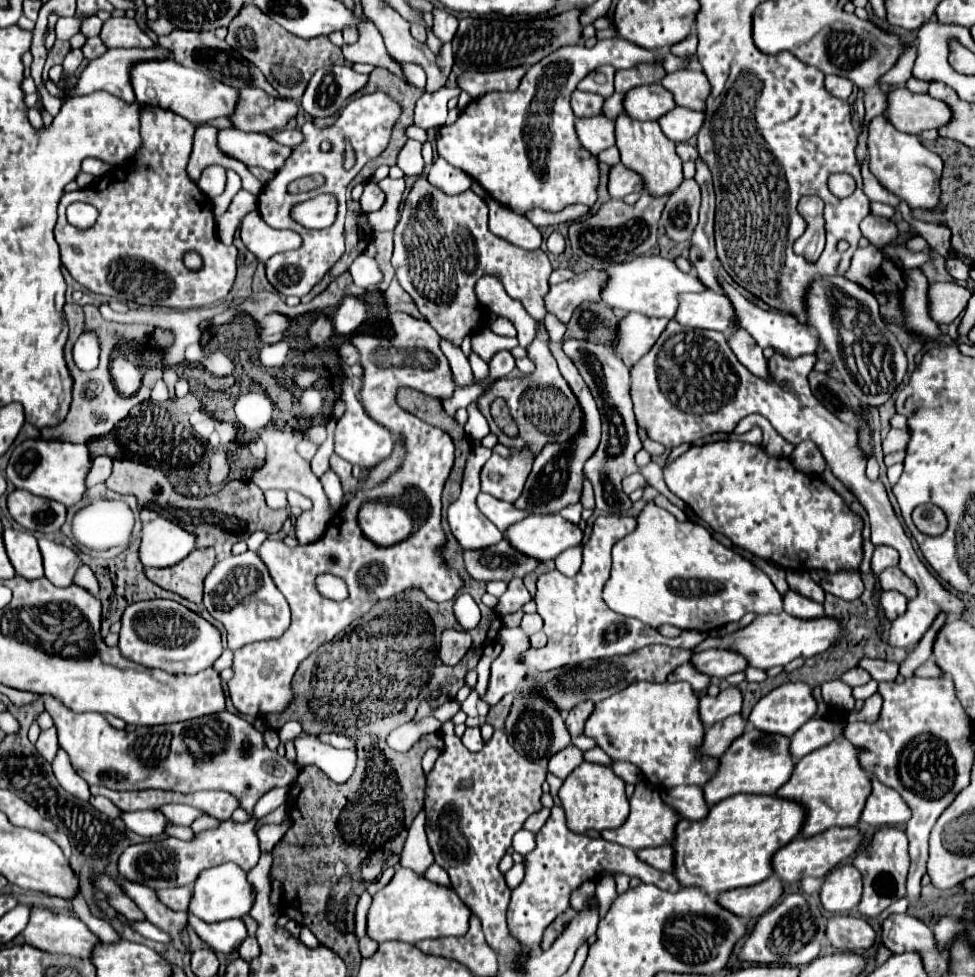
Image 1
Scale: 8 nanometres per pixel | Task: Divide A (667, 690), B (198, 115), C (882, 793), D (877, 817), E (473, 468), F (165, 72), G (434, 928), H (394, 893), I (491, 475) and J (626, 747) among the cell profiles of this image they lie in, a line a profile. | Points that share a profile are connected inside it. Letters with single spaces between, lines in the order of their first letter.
A J
B F
C D
E
G H
I

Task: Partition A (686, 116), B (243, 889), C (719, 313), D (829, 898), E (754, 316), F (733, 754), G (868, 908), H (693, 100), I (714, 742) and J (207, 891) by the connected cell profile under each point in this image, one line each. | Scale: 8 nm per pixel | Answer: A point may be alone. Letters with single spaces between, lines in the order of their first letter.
A
B J
C
D
E
F
G
H
I

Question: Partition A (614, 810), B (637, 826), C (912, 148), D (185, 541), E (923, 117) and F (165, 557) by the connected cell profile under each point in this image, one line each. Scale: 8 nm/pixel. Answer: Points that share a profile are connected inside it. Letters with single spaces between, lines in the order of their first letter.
A
B
C
D F
E

